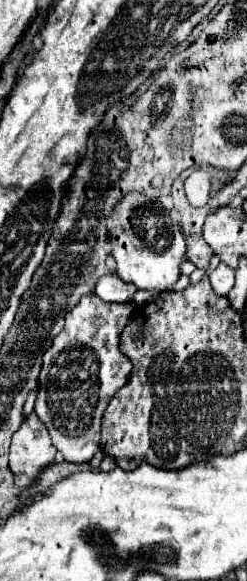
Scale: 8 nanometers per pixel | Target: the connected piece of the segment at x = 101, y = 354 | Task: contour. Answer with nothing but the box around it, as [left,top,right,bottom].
[34,294,136,464]

